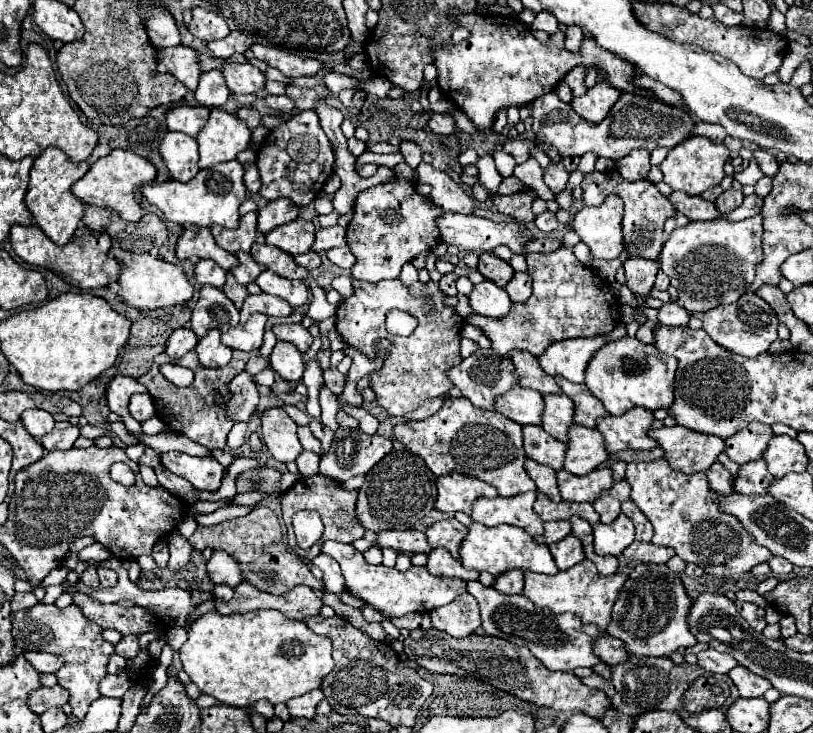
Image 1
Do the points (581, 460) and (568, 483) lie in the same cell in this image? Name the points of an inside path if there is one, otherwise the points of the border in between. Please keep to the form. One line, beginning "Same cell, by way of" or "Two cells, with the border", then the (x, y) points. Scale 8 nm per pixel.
Two cells, with the border (564, 469), (577, 476), (586, 476), (598, 467), (604, 466)

